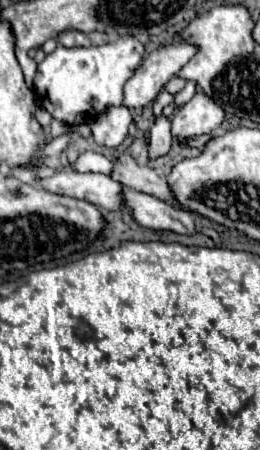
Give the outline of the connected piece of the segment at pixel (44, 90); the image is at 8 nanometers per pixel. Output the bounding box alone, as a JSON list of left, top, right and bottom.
[34,36,144,126]

